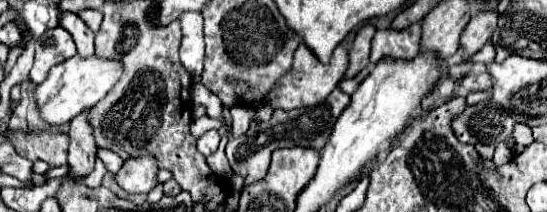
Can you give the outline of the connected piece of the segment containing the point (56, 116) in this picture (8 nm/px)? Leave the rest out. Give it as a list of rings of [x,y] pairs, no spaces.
[[[74,55],[72,59],[66,59],[64,63],[52,67],[48,71],[48,77],[34,89],[34,99],[42,121],[46,121],[48,125],[64,125],[78,113],[94,107],[110,91],[116,79],[120,79],[120,71],[120,63],[96,59],[94,55],[88,59],[80,59],[80,55]]]

